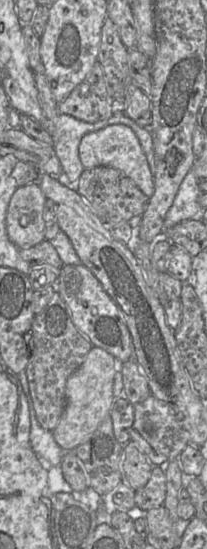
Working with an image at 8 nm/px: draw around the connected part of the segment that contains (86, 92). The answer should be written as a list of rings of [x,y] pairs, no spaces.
[[[83,81],[58,104],[58,111],[60,114],[67,114],[78,120],[94,123],[101,119],[98,111],[99,99],[91,91],[89,84]]]

